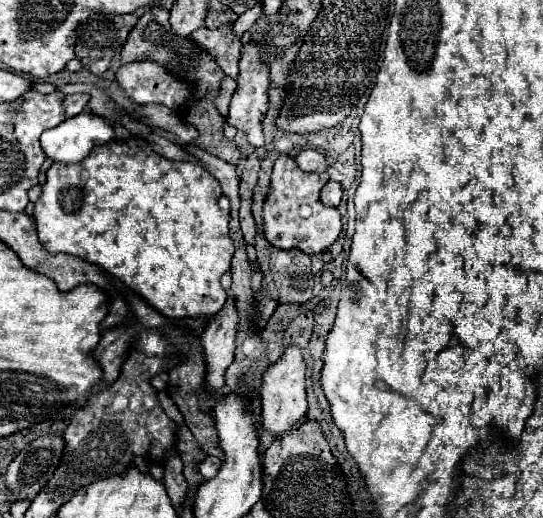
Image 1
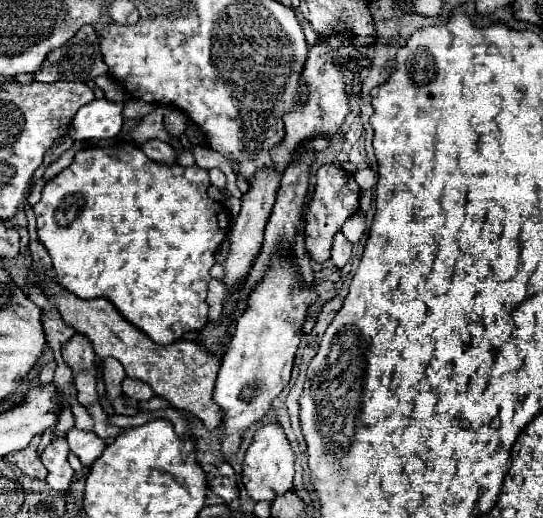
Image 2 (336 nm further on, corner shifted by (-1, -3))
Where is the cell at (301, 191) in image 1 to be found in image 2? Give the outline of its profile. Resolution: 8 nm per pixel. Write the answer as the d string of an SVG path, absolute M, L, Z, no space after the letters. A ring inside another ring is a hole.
M327 163L317 169L317 183L315 183L315 197L309 201L305 211L305 249L309 257L317 263L329 259L331 243L335 233L341 231L343 223L359 209L359 185L355 183L353 175Z

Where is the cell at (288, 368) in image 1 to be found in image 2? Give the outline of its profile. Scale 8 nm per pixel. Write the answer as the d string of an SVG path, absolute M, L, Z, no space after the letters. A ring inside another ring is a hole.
M267 423L255 431L243 461L243 485L253 501L273 501L293 487L293 461L295 451L279 423Z

